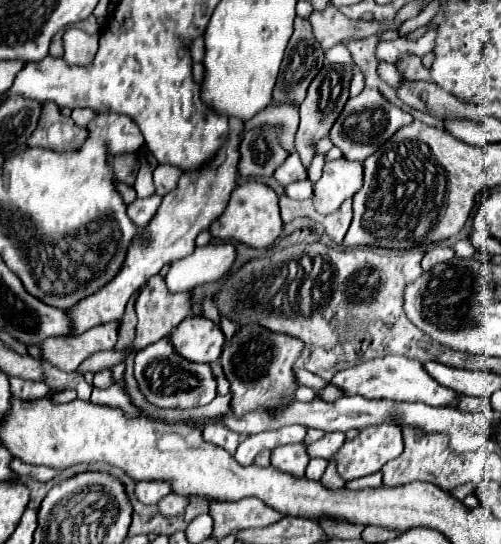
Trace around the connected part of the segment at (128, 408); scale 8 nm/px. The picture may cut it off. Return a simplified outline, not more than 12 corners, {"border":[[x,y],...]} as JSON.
{"border":[[123,384],[93,388],[91,402],[119,406],[129,416],[139,414]]}

